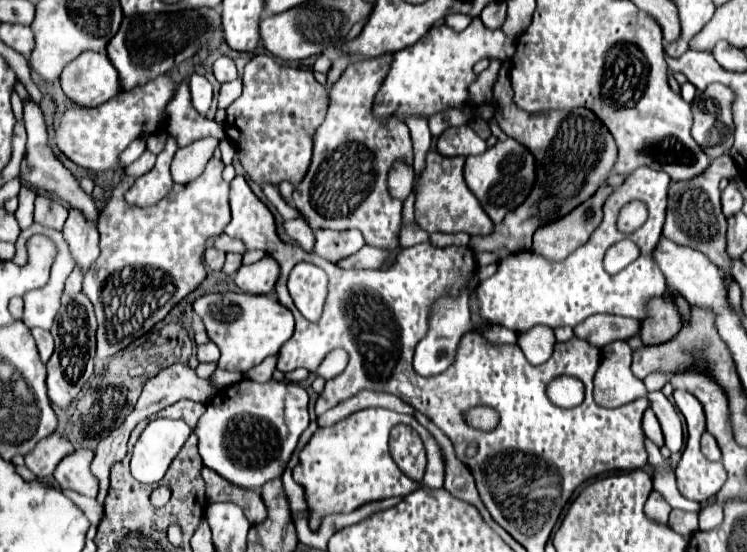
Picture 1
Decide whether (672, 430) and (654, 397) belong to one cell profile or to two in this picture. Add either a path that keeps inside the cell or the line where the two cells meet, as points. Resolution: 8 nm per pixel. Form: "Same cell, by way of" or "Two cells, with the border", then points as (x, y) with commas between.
Same cell, by way of (672, 418)

